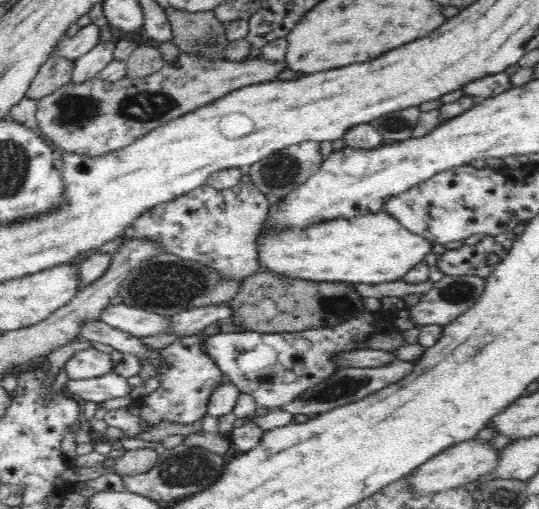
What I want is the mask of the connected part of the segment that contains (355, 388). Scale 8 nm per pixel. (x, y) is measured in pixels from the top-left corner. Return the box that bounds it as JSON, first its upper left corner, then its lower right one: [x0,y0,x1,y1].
[278,359,414,415]

